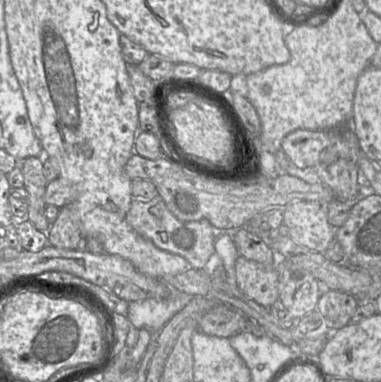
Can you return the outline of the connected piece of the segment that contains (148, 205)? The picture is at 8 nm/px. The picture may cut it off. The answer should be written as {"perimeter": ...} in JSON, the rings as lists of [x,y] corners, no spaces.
{"perimeter":[[[159,195],[148,201],[133,199],[127,214],[127,222],[138,234],[151,240],[158,248],[184,257],[194,269],[204,269],[215,253],[216,238],[222,234],[217,233],[206,219],[199,221],[177,219]]]}

